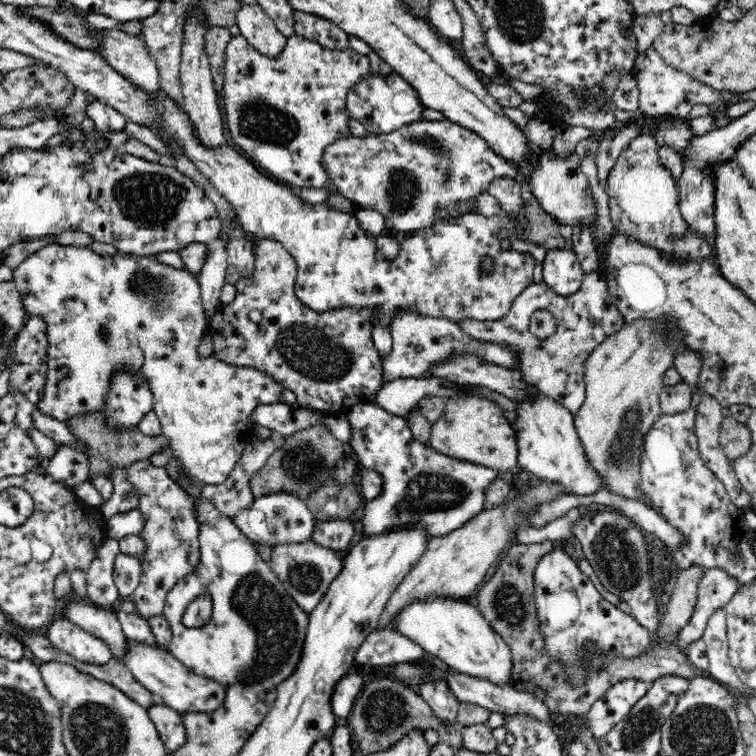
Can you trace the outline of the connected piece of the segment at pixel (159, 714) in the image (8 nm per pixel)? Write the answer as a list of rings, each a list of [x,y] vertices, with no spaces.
[[[161,701],[150,705],[147,711],[168,753],[175,753],[184,746],[186,731],[182,722],[182,714]]]

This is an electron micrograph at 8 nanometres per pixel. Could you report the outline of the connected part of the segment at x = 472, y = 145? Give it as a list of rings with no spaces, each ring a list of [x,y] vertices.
[[[448,119],[411,122],[406,126],[399,127],[398,130],[390,131],[388,134],[369,134],[362,136],[362,138],[354,136],[340,138],[340,140],[336,140],[336,142],[332,142],[332,144],[326,146],[326,152],[322,154],[322,165],[324,165],[326,171],[328,171],[328,180],[331,187],[335,188],[348,200],[355,202],[358,208],[377,210],[380,214],[383,214],[383,217],[386,218],[386,228],[392,228],[393,224],[396,232],[408,232],[410,230],[430,228],[436,221],[438,210],[448,208],[450,204],[456,204],[456,202],[464,202],[470,200],[470,198],[477,198],[477,196],[486,192],[490,182],[495,178],[510,177],[514,179],[518,176],[517,166],[515,166],[513,160],[504,160],[487,145],[487,142],[481,136],[460,126],[456,122],[450,122]]]

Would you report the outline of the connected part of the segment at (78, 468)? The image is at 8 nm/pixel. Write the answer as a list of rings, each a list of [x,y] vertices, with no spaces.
[[[58,444],[58,450],[52,454],[43,472],[62,483],[67,489],[78,488],[82,482],[90,479],[87,456],[63,444]]]

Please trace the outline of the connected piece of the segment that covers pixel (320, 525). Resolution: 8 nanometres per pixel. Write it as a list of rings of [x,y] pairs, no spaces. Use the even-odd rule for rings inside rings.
[[[338,518],[338,520],[328,520],[328,522],[317,521],[310,541],[330,547],[339,555],[345,555],[346,547],[352,542],[352,536],[354,536],[353,522],[356,521],[358,520],[354,518]]]

